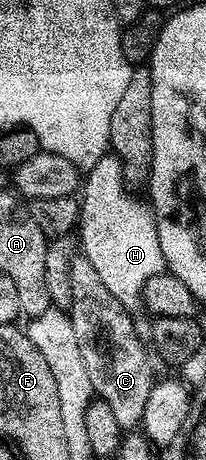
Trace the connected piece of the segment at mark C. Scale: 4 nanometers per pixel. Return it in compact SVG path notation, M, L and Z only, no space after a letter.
M83 254L82 262L71 262L70 280L72 302L68 315L95 397L110 404L120 427L139 427L144 421L146 399L150 397L154 377L136 334L133 315L105 286L97 263Z

